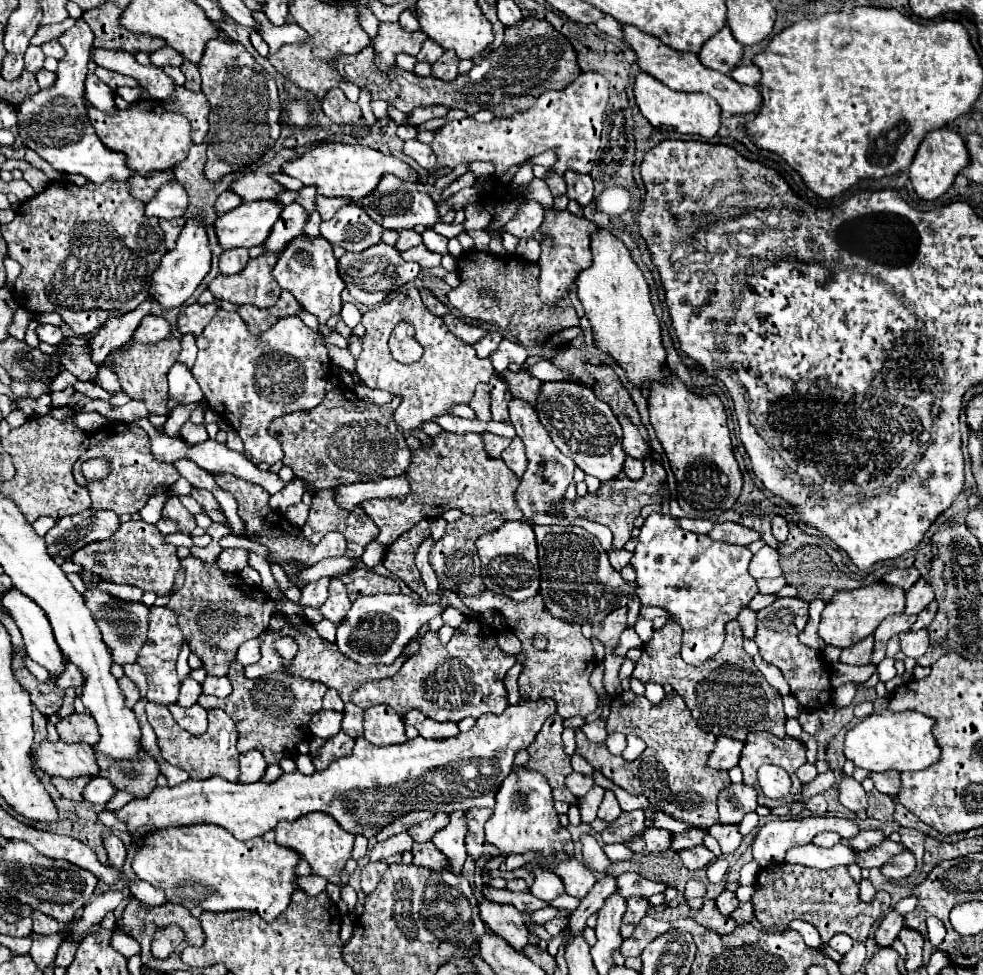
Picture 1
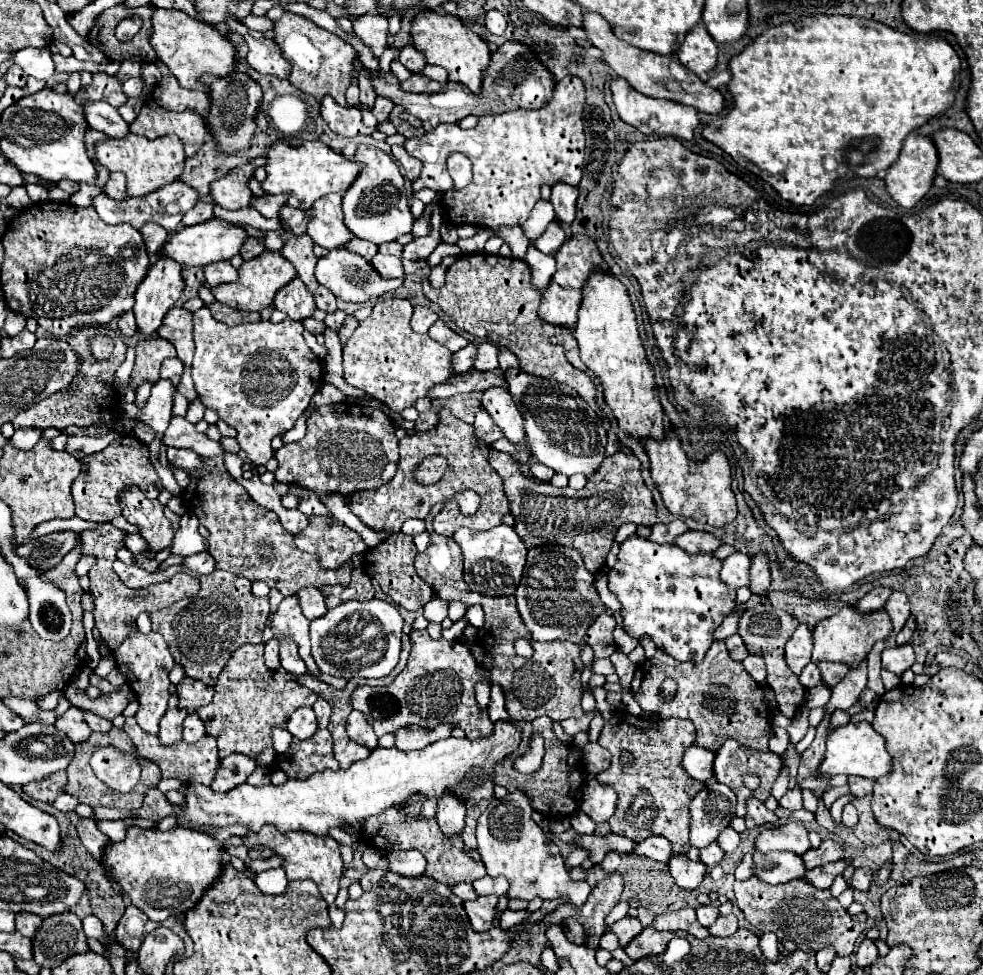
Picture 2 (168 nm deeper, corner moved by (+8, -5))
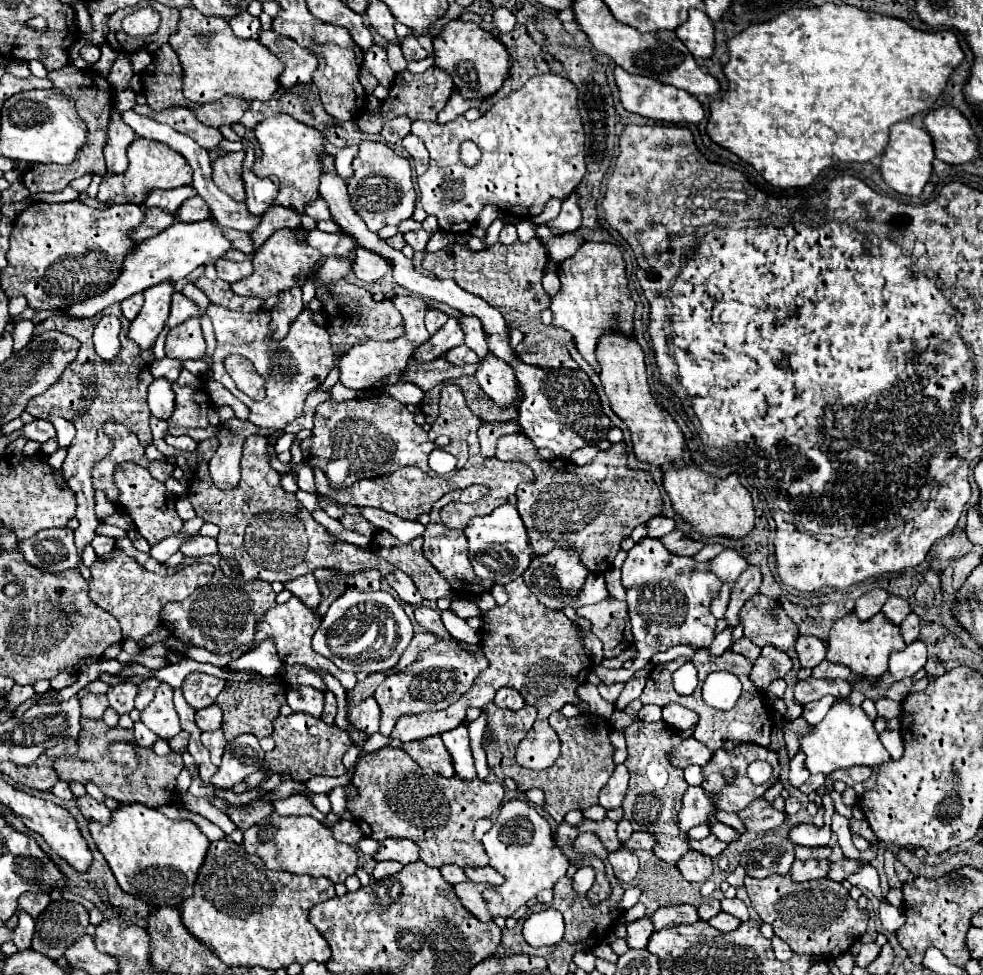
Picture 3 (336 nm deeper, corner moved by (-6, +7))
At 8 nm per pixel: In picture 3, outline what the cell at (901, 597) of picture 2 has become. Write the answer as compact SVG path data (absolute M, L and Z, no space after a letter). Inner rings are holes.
M890 595L890 597L886 599L886 603L882 605L880 613L882 613L886 619L890 619L890 623L900 625L900 623L910 615L910 605L908 605L906 599L900 599L900 597Z

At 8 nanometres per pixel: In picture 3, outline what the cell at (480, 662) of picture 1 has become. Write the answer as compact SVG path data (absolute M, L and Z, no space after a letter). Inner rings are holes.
M420 605L414 609L414 615L422 627L426 627L430 633L440 635L440 641L436 645L432 645L428 651L420 653L416 663L408 665L404 671L400 671L392 677L386 677L378 685L374 699L382 711L380 733L386 737L392 733L392 725L396 725L396 721L406 713L440 711L440 709L450 707L472 687L476 675L488 667L488 661L486 661L480 645L468 645L468 643L452 639L450 633L444 629L438 611Z

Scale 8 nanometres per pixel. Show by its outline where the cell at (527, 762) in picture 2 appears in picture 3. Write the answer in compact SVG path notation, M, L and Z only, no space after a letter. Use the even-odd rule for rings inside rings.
M514 579L506 585L506 591L510 595L508 603L502 607L496 607L492 611L486 611L482 615L484 625L480 629L482 641L480 647L488 659L488 667L484 673L476 677L476 683L472 689L468 689L468 695L460 697L452 707L436 713L416 713L416 715L402 715L394 729L392 737L400 739L402 743L424 739L430 735L438 735L450 729L456 729L462 725L462 719L466 717L468 707L482 709L484 703L490 703L494 699L494 693L508 685L516 689L528 705L534 705L538 709L538 717L524 737L524 741L518 745L516 761L518 765L526 769L546 769L554 765L554 761L560 755L560 739L556 731L548 725L548 715L552 711L562 709L566 703L576 703L580 707L580 713L588 711L588 705L576 697L576 687L586 681L586 675L590 671L590 657L582 649L582 641L578 637L576 627L562 611L552 611L544 607L532 591L528 591L524 579Z

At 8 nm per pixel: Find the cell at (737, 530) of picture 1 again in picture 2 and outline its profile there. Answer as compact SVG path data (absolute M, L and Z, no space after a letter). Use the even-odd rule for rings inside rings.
M686 531L674 543L688 553L700 553L700 551L710 553L710 551L716 551L720 545L724 545L718 537L714 537L712 533L704 533L704 531Z

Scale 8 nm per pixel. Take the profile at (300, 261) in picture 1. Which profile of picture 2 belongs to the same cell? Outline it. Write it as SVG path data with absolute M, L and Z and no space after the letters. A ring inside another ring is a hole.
M294 277L290 283L286 283L286 287L276 293L274 307L288 313L288 317L294 321L304 321L312 317L316 309L316 299L314 293L302 283L302 279Z

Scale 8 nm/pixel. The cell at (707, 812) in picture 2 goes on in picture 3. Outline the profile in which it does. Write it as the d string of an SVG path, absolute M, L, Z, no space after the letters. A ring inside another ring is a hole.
M688 787L682 795L682 807L678 811L678 827L680 831L688 833L688 829L700 825L702 821L712 821L714 801L702 787Z

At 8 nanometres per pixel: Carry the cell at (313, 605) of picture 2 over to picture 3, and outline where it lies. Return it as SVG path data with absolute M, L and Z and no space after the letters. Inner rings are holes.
M312 573L296 577L296 579L288 581L288 583L284 583L284 587L292 595L296 595L300 601L304 601L306 607L312 607L312 609L318 607L318 603L320 603L320 587L316 585L316 579L312 577Z

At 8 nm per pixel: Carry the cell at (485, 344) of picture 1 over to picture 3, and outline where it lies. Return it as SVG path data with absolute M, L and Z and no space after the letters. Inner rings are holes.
M466 345L454 347L454 349L448 351L444 357L446 357L448 363L452 363L452 365L468 365L468 363L478 363L478 361L480 361L478 355L476 355L472 349L468 349Z

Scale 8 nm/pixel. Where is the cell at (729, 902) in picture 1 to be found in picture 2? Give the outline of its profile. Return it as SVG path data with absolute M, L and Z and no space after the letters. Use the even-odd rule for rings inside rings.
M702 905L702 907L698 907L696 909L696 917L698 917L698 921L704 925L704 927L708 927L708 925L712 925L716 919L718 919L718 907L716 905Z

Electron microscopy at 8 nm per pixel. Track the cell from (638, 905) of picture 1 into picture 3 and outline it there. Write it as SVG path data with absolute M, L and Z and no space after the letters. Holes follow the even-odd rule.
M642 917L642 919L634 921L634 923L628 923L626 931L628 931L626 945L630 949L646 949L648 939L654 933L654 927L652 927L652 921L648 917Z

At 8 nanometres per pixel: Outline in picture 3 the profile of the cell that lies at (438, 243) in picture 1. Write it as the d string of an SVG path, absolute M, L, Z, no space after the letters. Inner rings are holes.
M418 229L418 231L404 233L404 239L406 239L406 243L408 243L414 251L424 251L424 249L426 249L426 243L430 241L430 233L426 233L424 229Z

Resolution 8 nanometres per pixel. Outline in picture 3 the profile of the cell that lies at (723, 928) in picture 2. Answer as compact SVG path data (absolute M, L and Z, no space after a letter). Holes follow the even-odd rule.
M718 913L718 915L716 915L714 919L710 919L708 923L710 923L714 929L718 929L718 931L722 931L722 933L728 933L728 931L734 931L734 929L738 929L742 921L738 921L736 917L732 917L732 915L728 915L728 913Z

